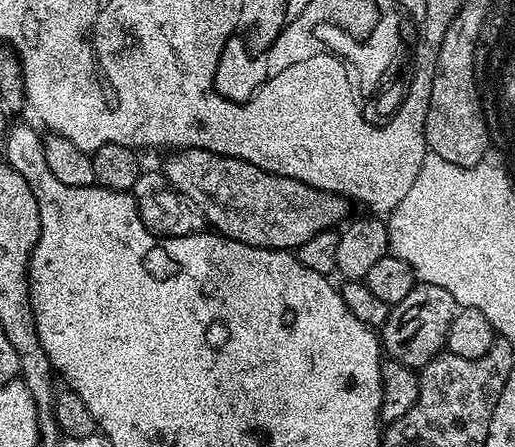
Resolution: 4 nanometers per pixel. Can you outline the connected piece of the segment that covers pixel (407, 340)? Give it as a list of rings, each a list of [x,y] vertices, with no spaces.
[[[418,283],[389,312],[388,319],[381,327],[382,349],[392,360],[404,366],[418,369],[440,353],[445,345],[446,334],[451,321],[458,312],[458,304],[451,292],[438,285]]]

